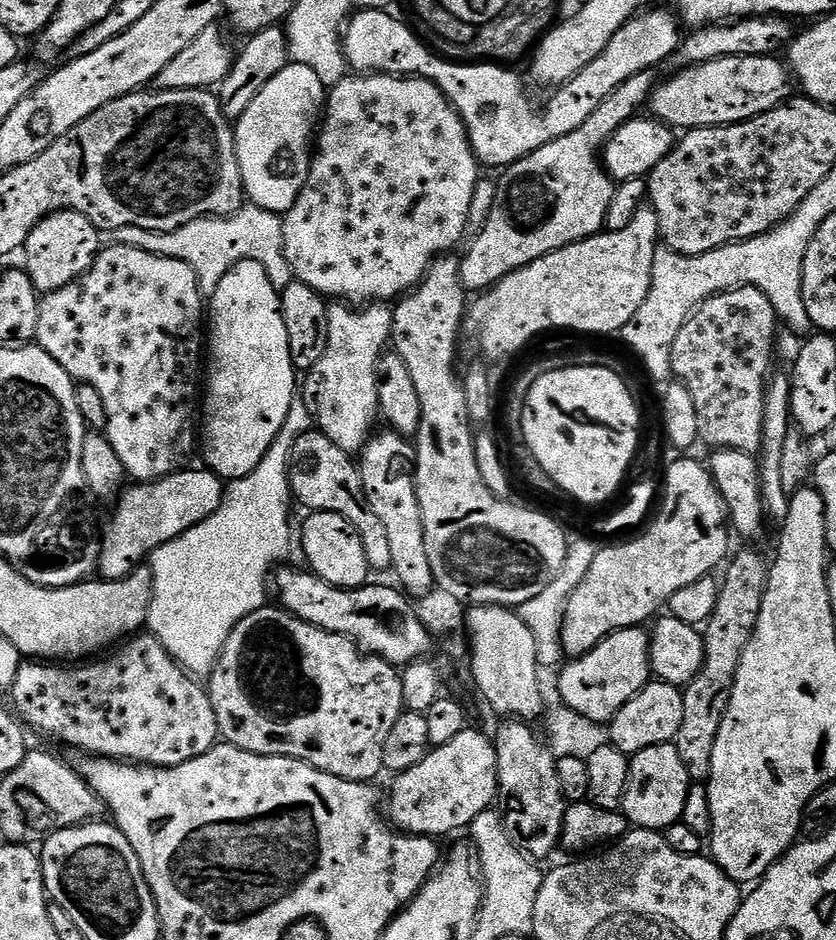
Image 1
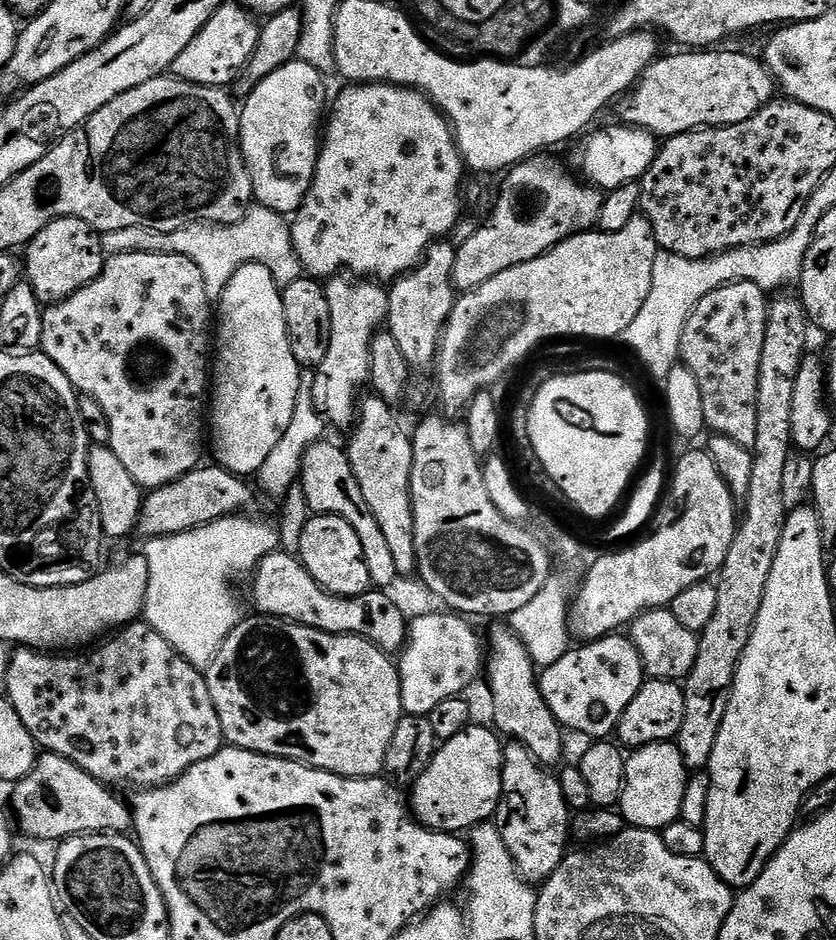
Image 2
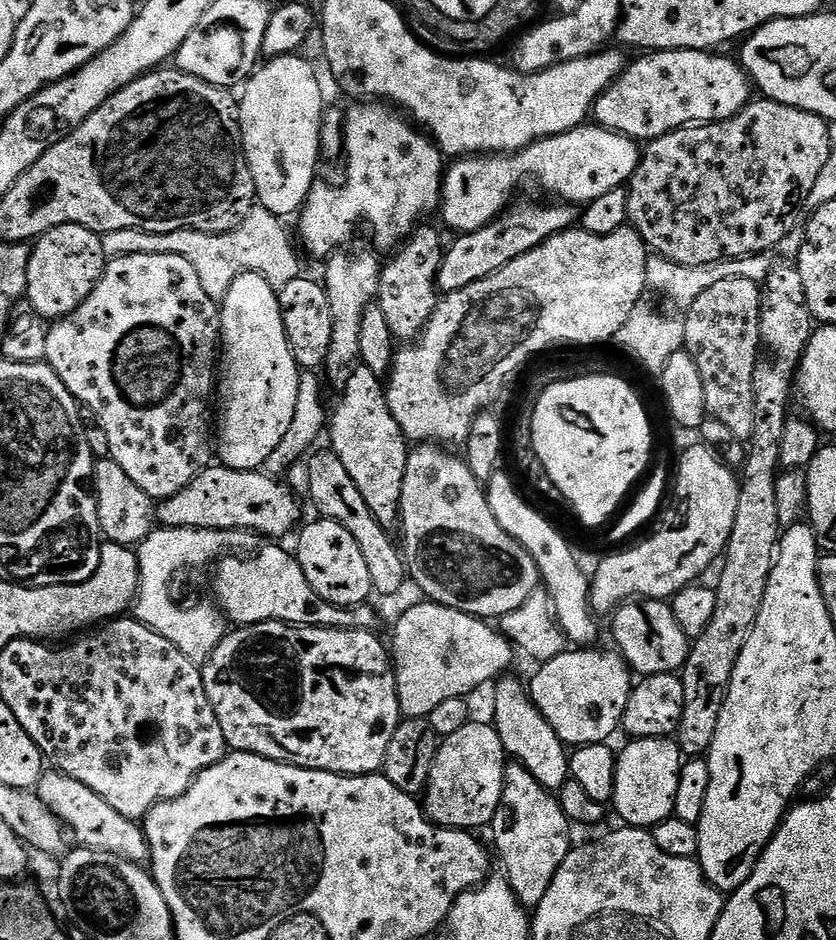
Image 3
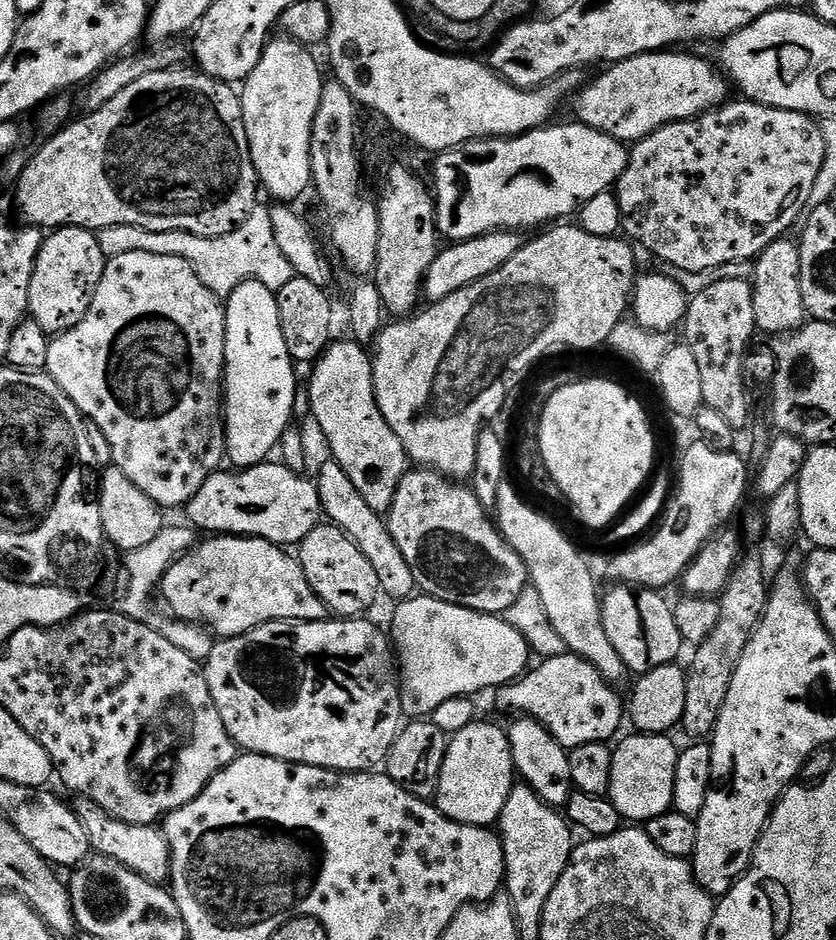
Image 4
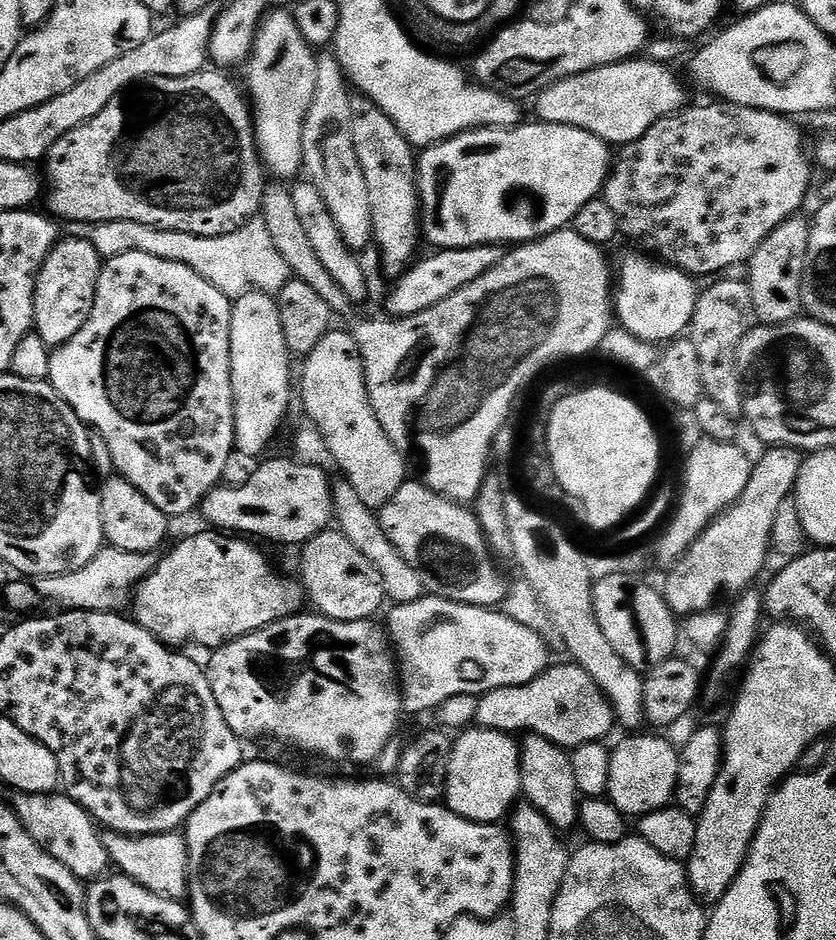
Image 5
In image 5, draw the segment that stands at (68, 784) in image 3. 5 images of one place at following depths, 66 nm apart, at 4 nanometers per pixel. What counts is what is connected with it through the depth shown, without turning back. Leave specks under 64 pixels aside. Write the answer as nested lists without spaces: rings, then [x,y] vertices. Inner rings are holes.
[[[105,831],[103,837],[109,861],[138,886],[172,900],[180,900],[187,893],[188,848],[183,835],[163,832],[157,836],[123,836],[121,832]]]

